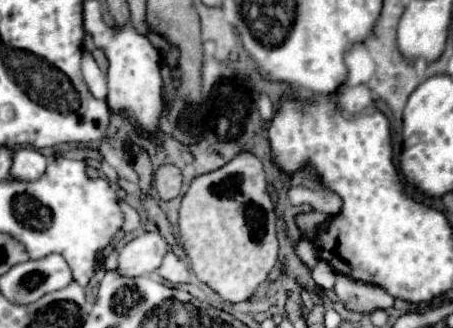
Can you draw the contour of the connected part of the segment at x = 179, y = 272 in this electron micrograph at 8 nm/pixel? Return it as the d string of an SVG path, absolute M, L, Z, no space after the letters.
M170 251L170 253L164 257L164 261L162 261L160 269L158 269L158 275L160 275L162 279L178 285L178 283L188 283L188 279L190 279L190 269L188 269L188 265L186 265L178 255L174 255L174 253Z

